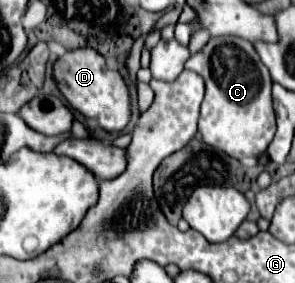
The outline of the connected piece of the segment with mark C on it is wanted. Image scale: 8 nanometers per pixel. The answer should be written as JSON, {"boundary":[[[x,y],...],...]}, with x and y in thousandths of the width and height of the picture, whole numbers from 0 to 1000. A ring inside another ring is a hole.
{"boundary":[[[793,124],[712,131],[712,145],[671,187],[658,187],[624,237],[664,251],[698,286],[698,343],[685,357],[671,428],[671,470],[685,477],[685,498],[793,562],[868,555],[895,541],[936,470],[915,336],[922,279],[854,152]]]}

